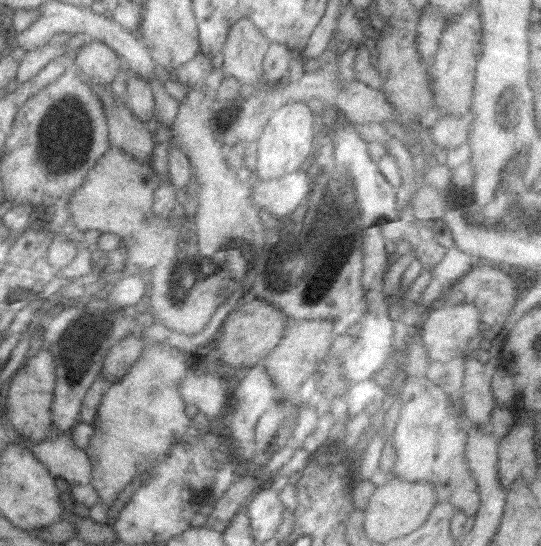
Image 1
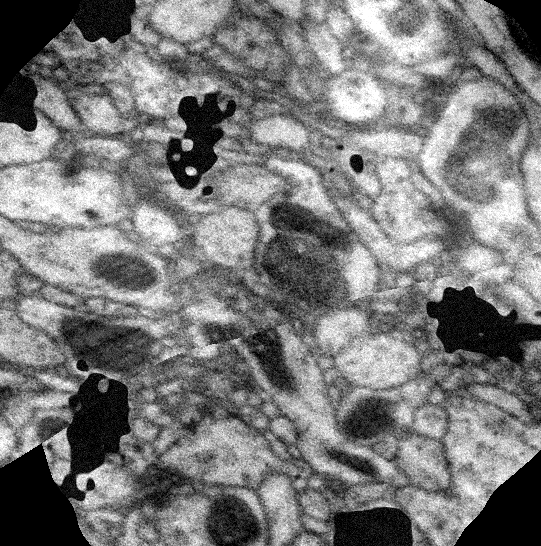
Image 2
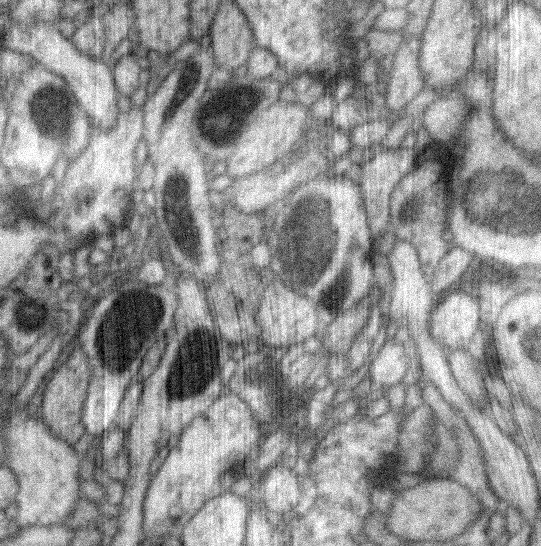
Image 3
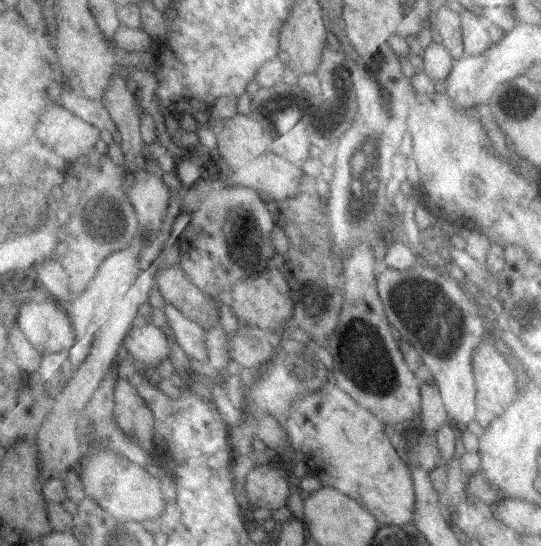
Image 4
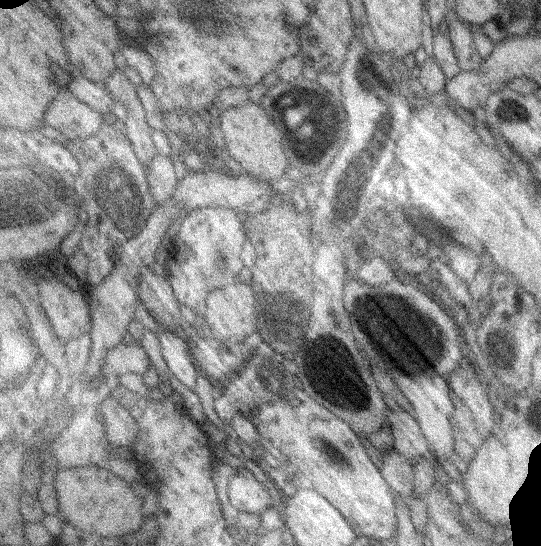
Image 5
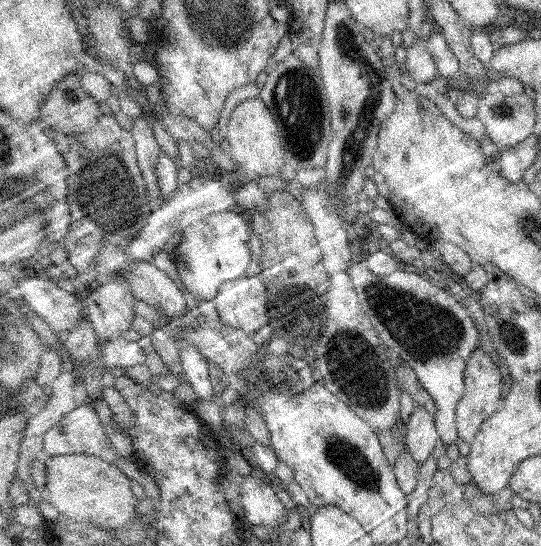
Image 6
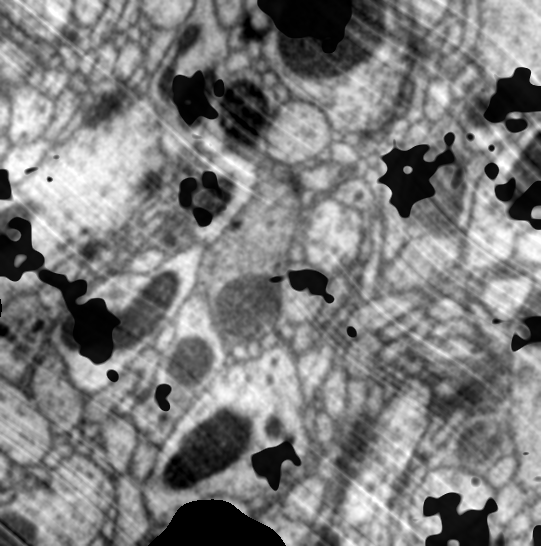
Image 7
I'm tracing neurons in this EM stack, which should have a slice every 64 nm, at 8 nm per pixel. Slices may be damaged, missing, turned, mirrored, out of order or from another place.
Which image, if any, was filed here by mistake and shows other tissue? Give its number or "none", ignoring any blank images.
none

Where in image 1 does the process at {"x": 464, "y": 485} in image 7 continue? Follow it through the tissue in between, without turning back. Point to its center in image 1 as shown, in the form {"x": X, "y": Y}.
{"x": 394, "y": 510}

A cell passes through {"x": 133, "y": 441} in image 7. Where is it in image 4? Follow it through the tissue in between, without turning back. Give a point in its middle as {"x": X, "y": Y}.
{"x": 433, "y": 417}

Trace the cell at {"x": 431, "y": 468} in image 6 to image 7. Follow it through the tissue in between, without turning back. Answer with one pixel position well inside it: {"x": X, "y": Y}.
{"x": 131, "y": 519}

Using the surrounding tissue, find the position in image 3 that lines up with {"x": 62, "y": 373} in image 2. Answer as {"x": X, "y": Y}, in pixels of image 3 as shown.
{"x": 75, "y": 343}

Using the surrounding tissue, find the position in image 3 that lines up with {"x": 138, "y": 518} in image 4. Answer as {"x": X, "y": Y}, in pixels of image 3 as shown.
{"x": 423, "y": 540}

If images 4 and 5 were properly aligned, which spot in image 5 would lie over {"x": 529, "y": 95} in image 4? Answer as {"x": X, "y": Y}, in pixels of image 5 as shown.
{"x": 522, "y": 109}

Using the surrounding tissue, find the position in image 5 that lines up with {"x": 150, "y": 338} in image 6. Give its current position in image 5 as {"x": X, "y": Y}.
{"x": 143, "y": 343}

